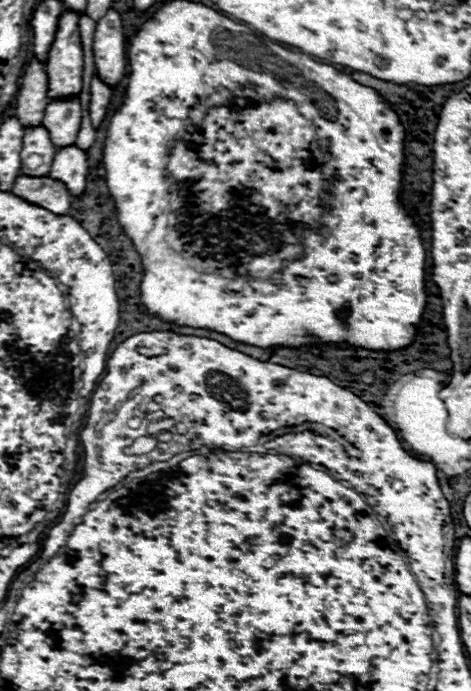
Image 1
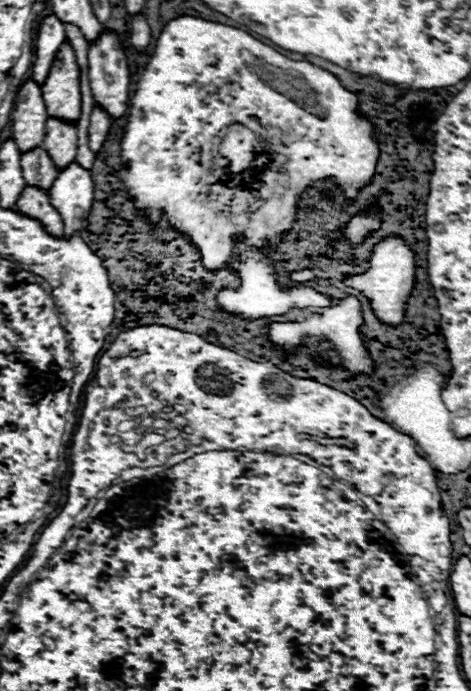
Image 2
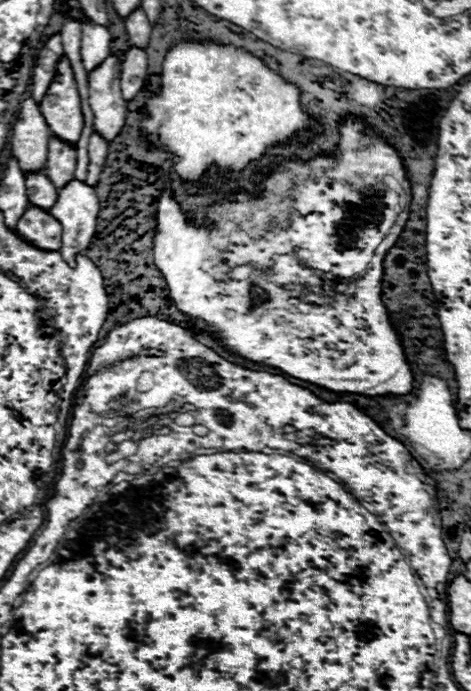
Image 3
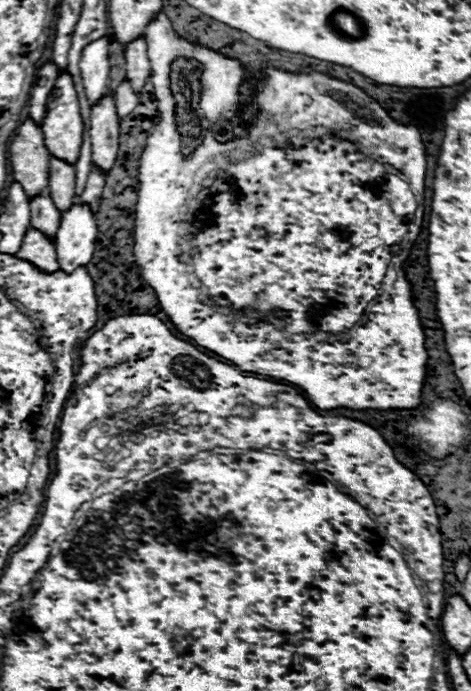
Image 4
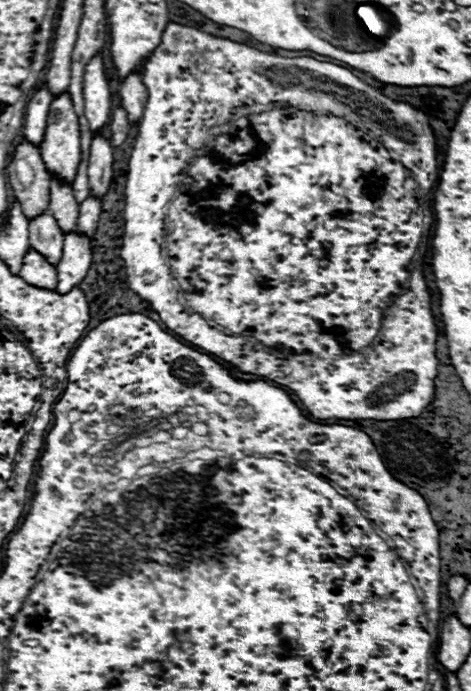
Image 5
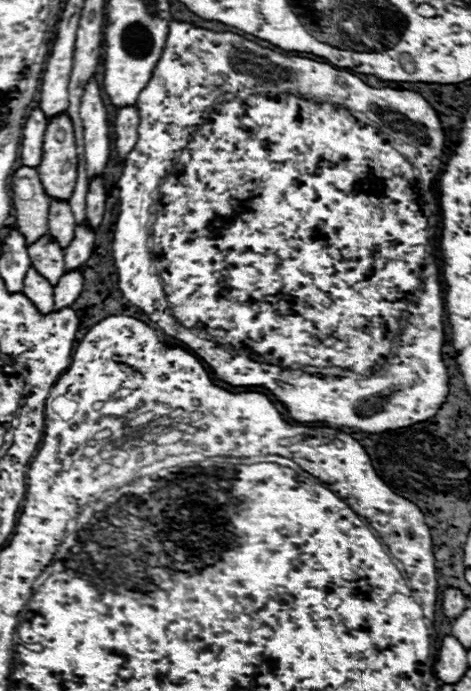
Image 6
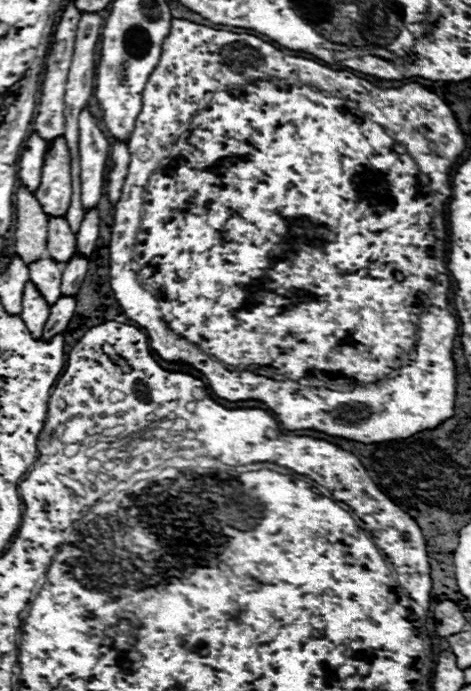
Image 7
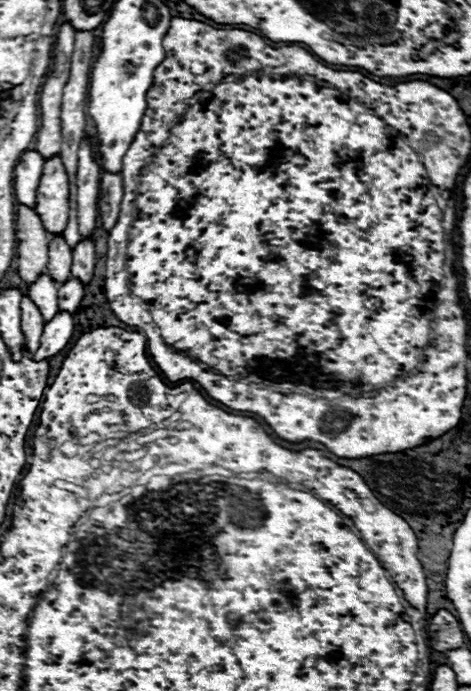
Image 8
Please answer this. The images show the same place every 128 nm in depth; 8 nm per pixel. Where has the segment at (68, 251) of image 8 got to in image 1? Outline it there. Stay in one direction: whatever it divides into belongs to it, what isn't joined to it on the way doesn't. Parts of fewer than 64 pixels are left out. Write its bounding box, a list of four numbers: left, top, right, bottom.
[42,98,80,146]

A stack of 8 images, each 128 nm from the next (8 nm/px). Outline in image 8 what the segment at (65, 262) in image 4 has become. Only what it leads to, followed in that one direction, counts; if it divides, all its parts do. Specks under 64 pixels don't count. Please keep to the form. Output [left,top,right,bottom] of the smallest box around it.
[34,312,74,358]

